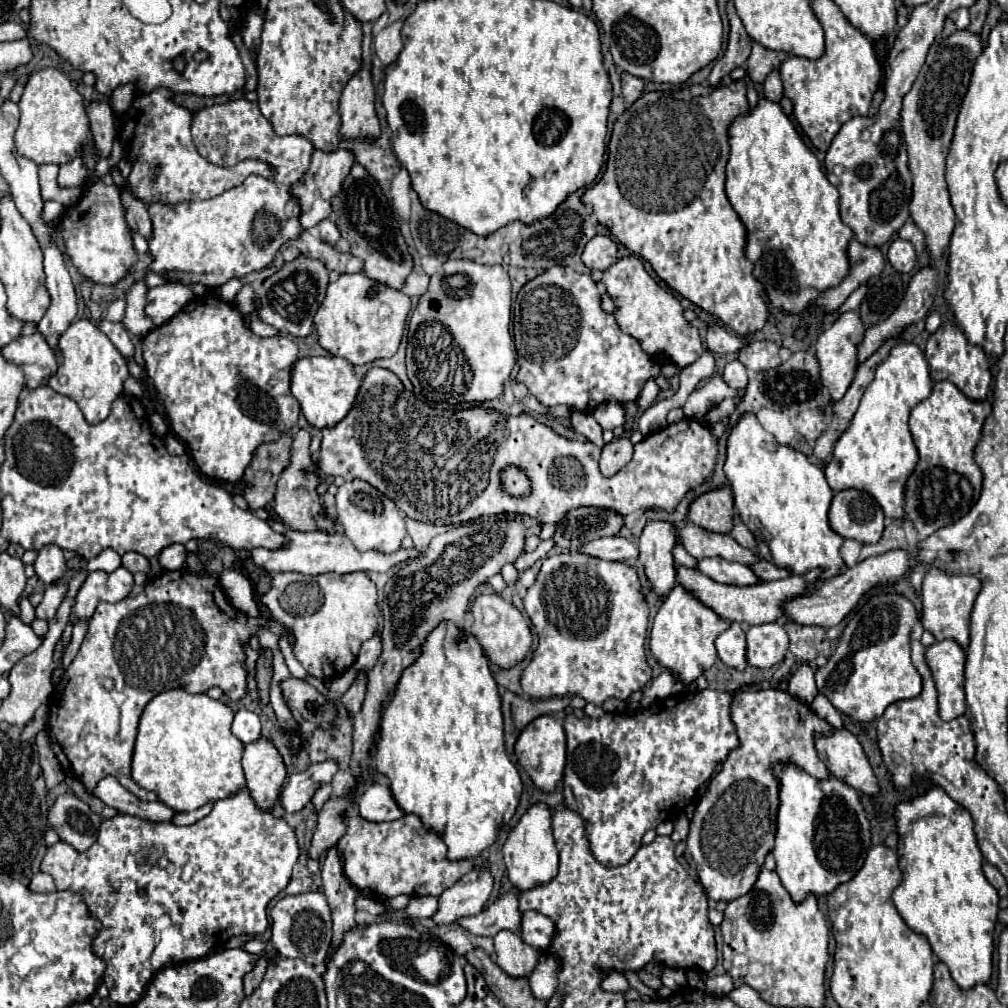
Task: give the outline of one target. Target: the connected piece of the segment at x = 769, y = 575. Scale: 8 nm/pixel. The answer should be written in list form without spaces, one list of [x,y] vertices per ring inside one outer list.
[[[759,560],[755,564],[751,564],[751,570],[755,572],[755,576],[761,582],[769,582],[769,580],[779,580],[779,578],[787,578],[787,570],[779,570],[775,564],[767,562],[767,560]]]

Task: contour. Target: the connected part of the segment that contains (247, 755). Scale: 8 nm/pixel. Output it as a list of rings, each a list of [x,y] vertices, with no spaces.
[[[263,736],[247,744],[243,752],[243,770],[247,778],[247,788],[251,790],[257,806],[263,810],[271,810],[287,778],[285,762],[277,746]]]

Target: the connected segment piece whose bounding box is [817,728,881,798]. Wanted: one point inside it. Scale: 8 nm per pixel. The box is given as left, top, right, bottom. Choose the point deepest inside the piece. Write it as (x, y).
(842, 753)

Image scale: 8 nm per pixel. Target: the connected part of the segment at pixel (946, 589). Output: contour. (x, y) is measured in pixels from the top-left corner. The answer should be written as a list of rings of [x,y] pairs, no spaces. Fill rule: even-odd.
[[[931,566],[925,574],[923,590],[921,590],[923,628],[929,630],[937,640],[951,638],[957,644],[961,644],[963,648],[967,648],[967,644],[969,644],[969,616],[971,616],[975,598],[981,592],[981,588],[983,588],[981,580],[973,574],[949,574],[943,568]]]

